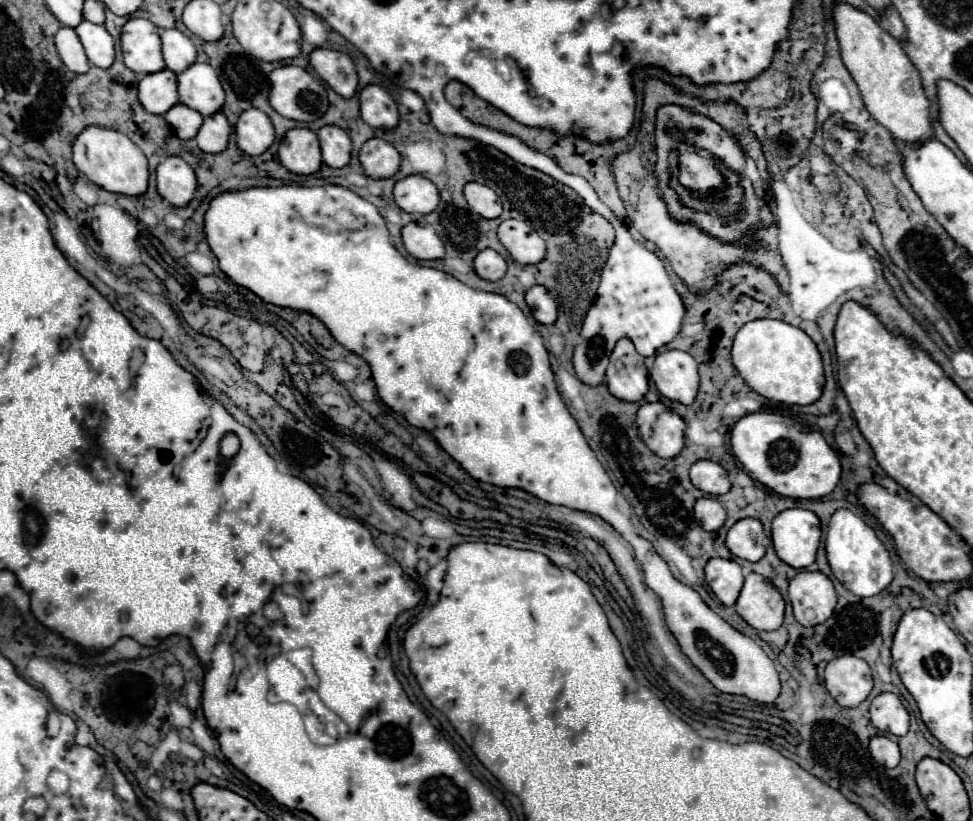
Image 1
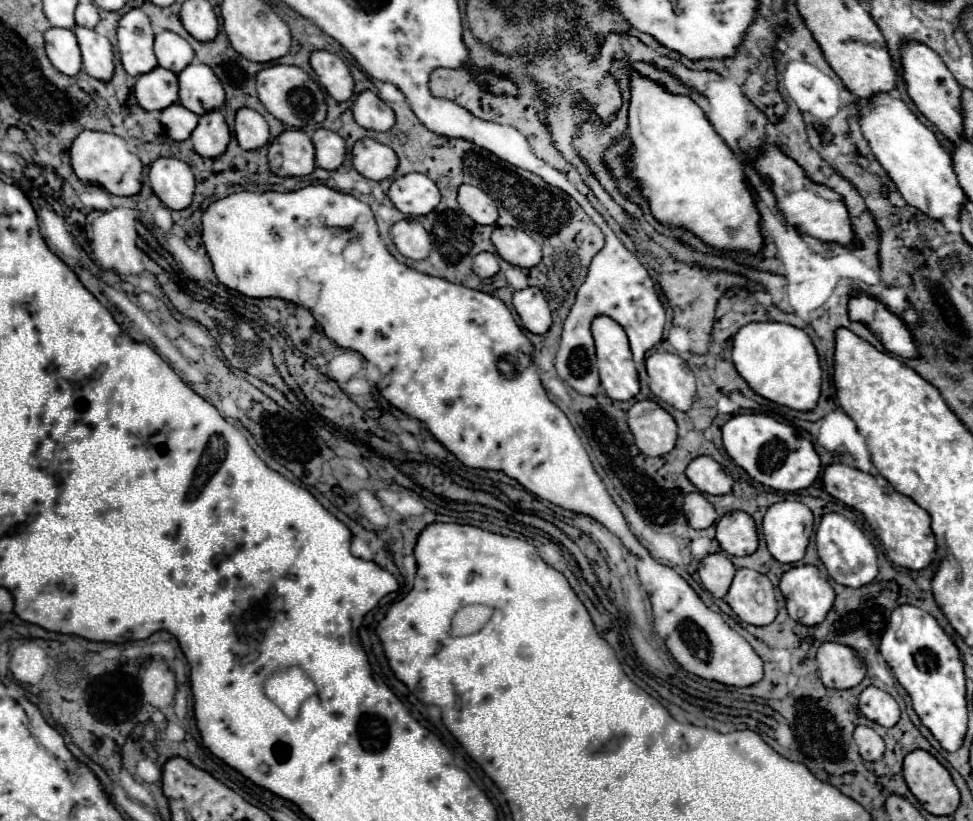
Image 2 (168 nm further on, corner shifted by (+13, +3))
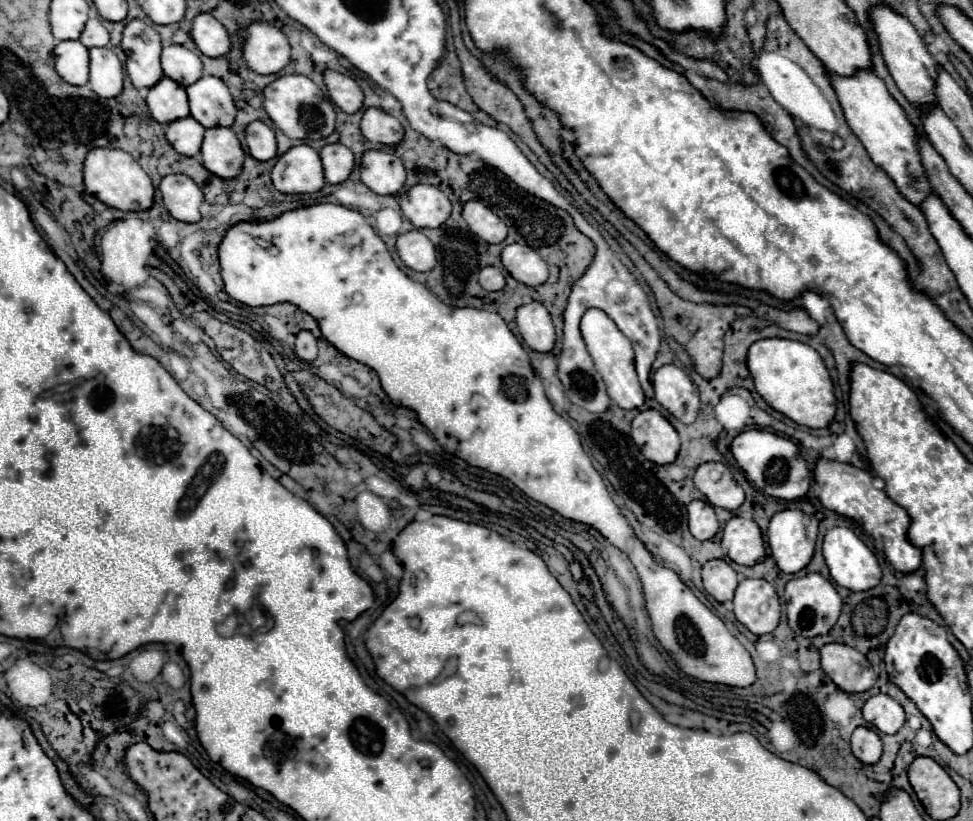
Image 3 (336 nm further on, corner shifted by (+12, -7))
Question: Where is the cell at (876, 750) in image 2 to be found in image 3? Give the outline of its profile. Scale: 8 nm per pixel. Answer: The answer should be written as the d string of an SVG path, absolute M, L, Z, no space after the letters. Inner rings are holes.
M857 728L853 732L851 748L853 748L853 756L863 764L877 764L883 754L881 738L869 728Z

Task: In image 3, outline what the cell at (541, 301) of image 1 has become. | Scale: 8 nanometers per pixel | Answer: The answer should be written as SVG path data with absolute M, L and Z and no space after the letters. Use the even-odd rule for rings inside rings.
M529 302L517 308L517 328L524 344L536 352L549 352L555 344L555 328L541 302Z

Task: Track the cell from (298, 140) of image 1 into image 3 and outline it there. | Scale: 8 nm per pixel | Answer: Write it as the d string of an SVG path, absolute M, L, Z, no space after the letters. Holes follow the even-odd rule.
M307 144L289 148L273 166L271 178L283 194L317 192L325 186L319 154Z

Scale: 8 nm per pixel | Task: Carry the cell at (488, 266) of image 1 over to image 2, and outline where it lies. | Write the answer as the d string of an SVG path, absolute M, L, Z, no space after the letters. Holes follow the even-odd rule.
M480 252L476 258L474 258L474 272L480 276L480 278L492 278L496 272L500 270L500 264L498 264L498 258L490 252Z

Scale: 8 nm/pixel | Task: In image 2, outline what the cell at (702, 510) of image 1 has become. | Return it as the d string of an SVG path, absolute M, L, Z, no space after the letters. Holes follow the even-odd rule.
M692 492L686 496L684 514L688 518L688 524L696 530L704 530L704 528L712 526L718 518L714 506L700 492Z

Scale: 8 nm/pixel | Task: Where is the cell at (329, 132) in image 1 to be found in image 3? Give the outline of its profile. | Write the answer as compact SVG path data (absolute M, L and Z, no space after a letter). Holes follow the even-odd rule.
M327 144L319 152L327 184L341 184L353 170L353 152L343 144Z

